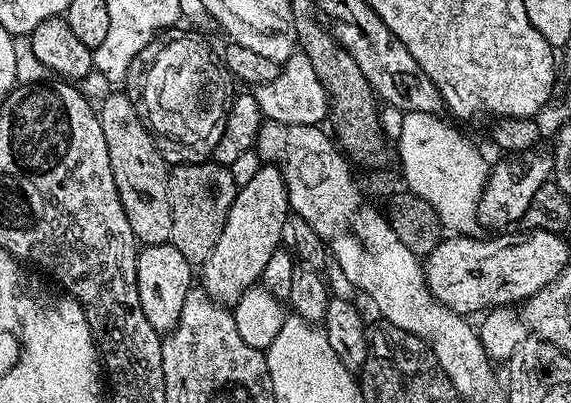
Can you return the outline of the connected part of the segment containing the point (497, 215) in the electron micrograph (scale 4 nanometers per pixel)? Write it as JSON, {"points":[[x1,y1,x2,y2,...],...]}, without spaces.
{"points":[[539,149,523,150,510,159,512,162,499,162,496,166,494,163,490,167,483,195,479,198,479,223,482,227,488,226,491,232,503,232,514,227,511,226,514,222,522,223,525,208,529,208,537,188,553,178,555,155,550,149]]}

